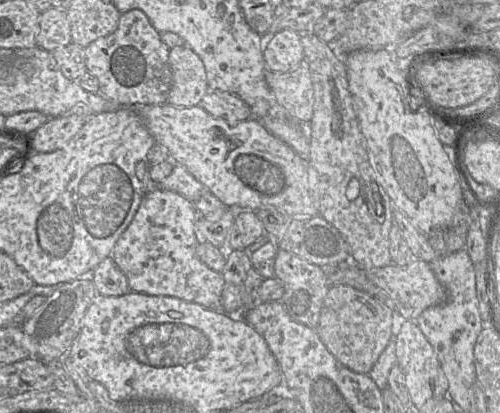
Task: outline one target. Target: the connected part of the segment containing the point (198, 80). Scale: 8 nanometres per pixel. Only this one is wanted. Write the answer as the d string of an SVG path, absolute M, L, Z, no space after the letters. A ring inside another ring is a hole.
M187 45L169 51L172 84L167 103L176 107L199 106L209 91L205 66Z

